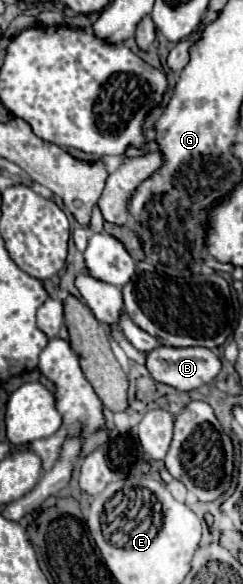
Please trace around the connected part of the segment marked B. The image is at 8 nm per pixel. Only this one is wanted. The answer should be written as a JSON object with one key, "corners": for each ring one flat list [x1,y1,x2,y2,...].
{"corners":[[159,345,147,353,147,369,159,383,179,391,193,391,211,383,221,371,219,357,205,347,174,348]]}

